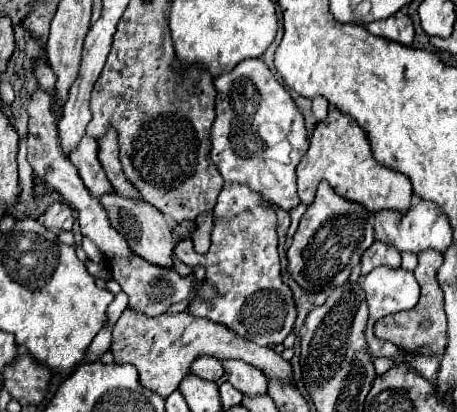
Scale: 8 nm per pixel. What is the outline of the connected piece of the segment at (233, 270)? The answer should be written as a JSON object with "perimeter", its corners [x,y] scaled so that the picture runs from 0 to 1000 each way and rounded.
{"perimeter":[[[492,444],[466,522],[470,551],[462,566],[462,600],[449,619],[427,614],[414,585],[396,585],[383,600],[387,624],[405,643],[449,643],[453,682],[466,687],[479,706],[475,726],[422,731],[414,755],[422,755],[431,769],[488,784],[562,837],[619,833],[619,823],[641,803],[650,755],[637,701],[615,682],[602,507],[580,502],[571,473],[545,454],[523,444]]]}

